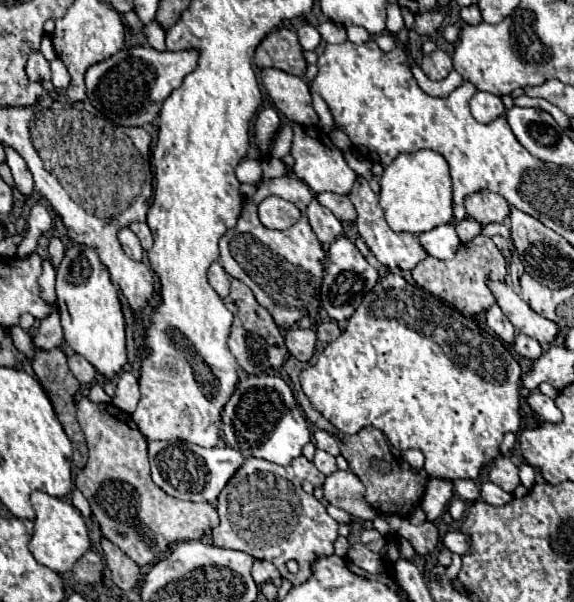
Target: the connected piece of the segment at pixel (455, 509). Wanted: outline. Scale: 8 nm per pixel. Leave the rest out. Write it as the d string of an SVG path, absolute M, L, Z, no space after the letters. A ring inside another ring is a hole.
M459 497L454 498L449 504L448 512L450 512L454 520L461 520L463 518L466 507L467 503L464 500Z

